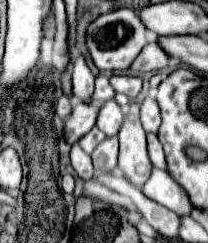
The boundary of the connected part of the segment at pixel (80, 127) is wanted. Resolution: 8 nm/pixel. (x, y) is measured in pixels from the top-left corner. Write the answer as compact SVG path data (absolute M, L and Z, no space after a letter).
M77 102L73 106L73 112L71 116L65 120L63 124L63 138L67 144L75 144L79 142L93 126L95 126L95 120L97 120L97 108L93 104L83 104L83 102Z

